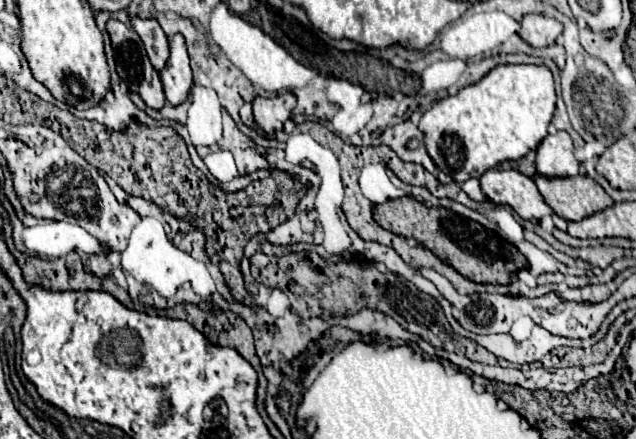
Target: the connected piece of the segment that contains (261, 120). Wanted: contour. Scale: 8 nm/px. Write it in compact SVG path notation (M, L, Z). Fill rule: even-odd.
M284 92L274 98L260 98L258 96L252 102L254 122L266 134L274 134L276 130L282 130L286 120L290 120L294 106L296 106L296 96L292 92Z

